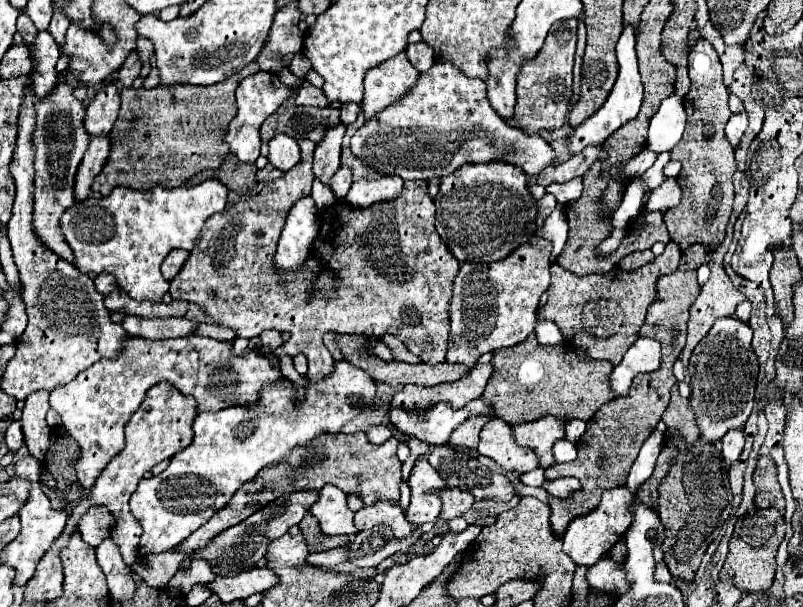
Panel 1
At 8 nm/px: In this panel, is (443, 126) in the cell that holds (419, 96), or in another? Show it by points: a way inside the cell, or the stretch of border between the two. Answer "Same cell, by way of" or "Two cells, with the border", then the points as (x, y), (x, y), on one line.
Same cell, by way of (418, 118)

